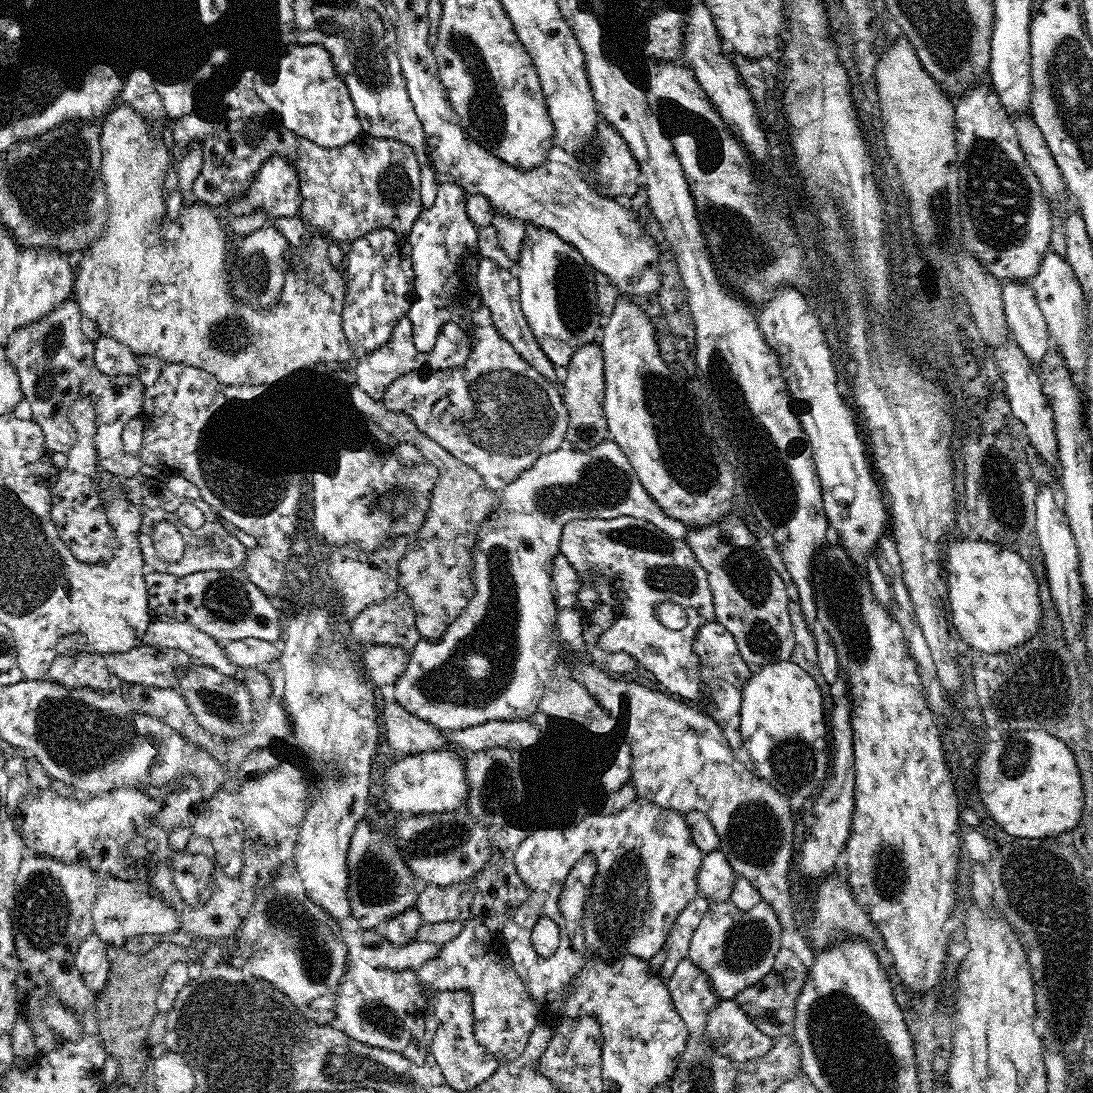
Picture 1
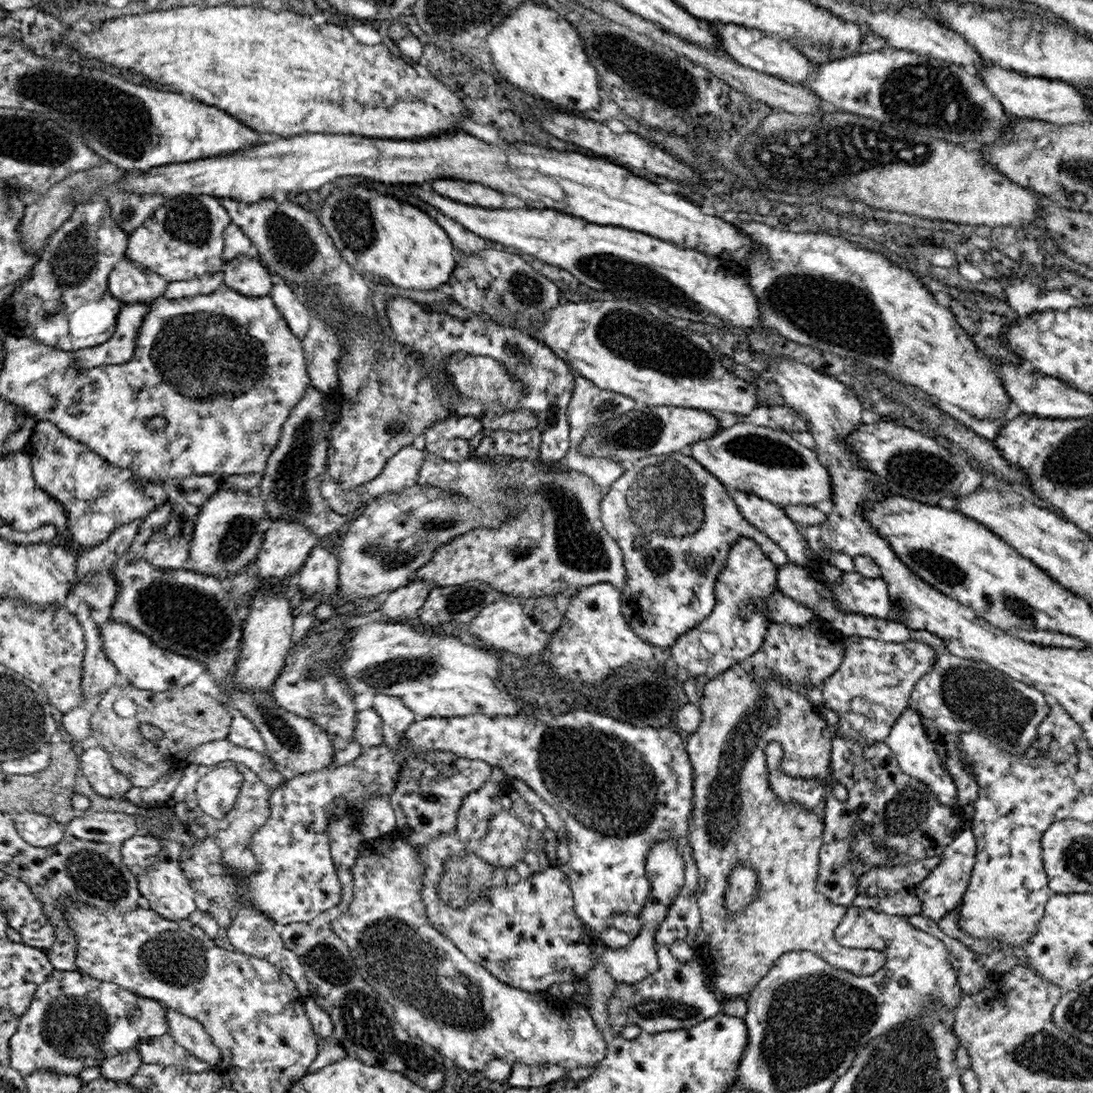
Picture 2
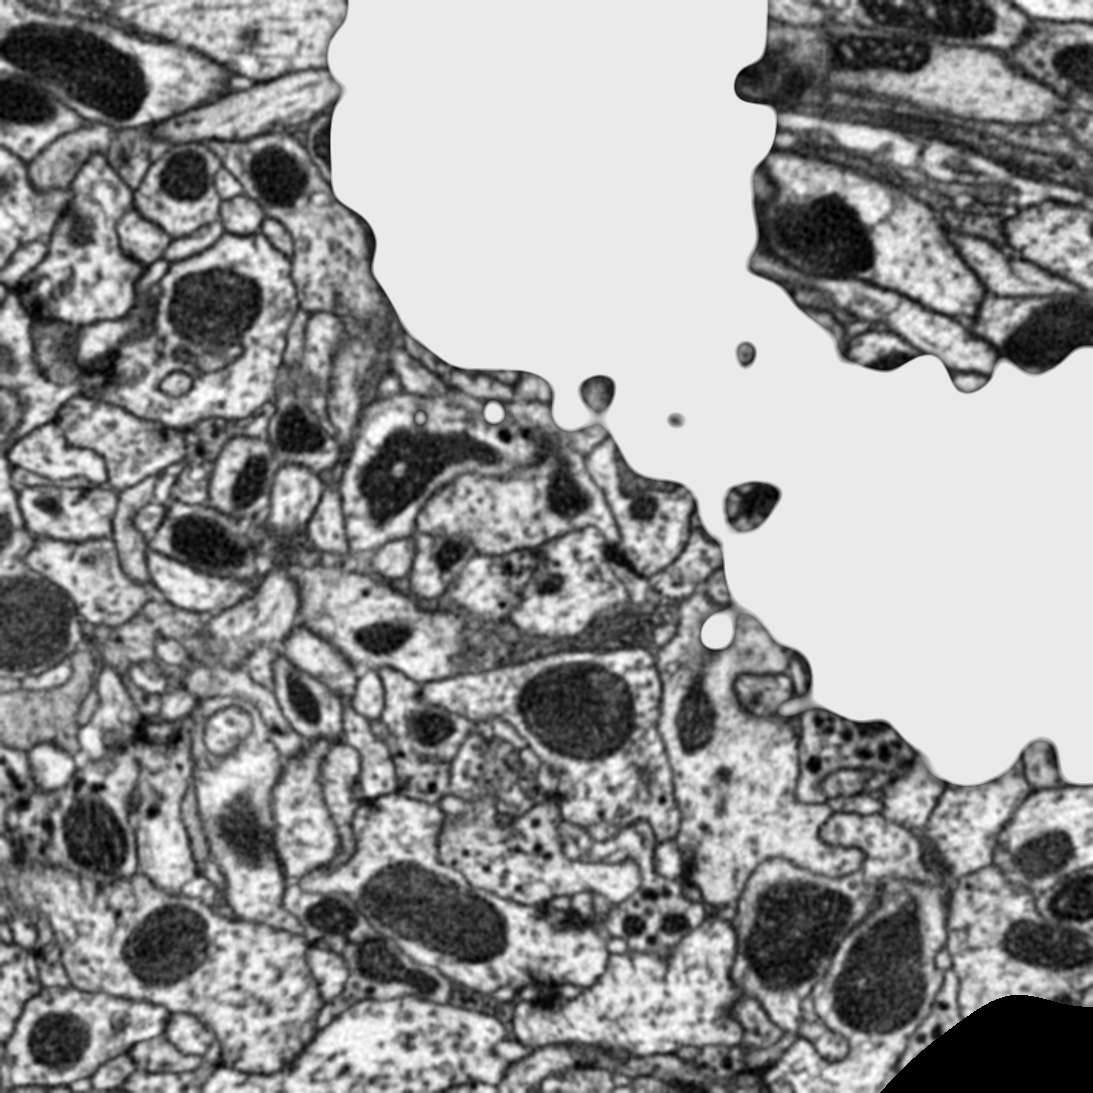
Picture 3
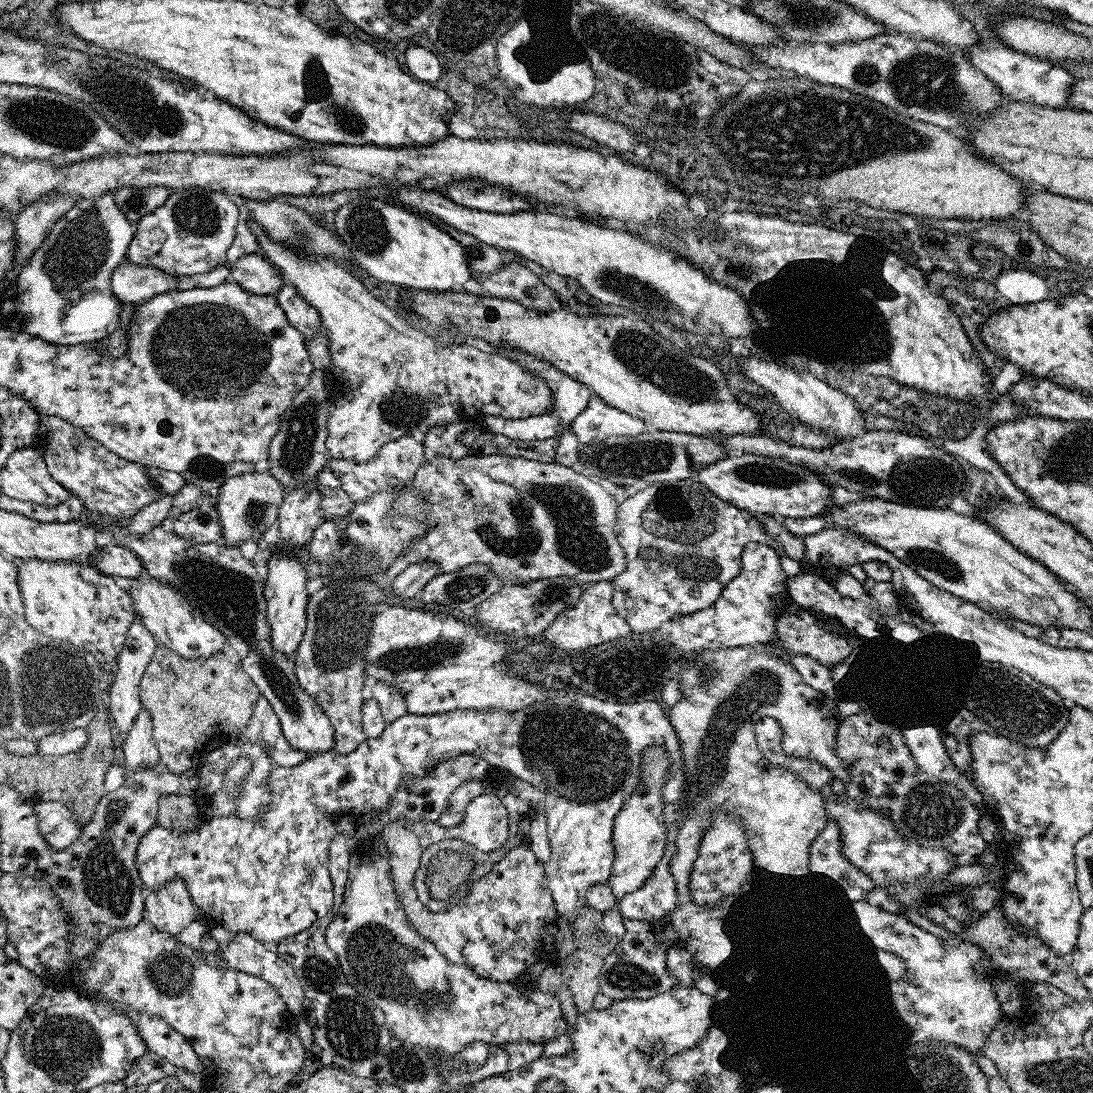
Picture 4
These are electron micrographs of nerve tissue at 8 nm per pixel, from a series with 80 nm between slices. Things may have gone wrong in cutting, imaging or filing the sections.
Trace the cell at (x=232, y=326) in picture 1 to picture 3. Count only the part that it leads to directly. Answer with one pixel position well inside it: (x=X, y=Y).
(x=735, y=778)

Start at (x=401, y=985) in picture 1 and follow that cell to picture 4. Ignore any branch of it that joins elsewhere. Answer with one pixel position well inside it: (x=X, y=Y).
(x=14, y=533)

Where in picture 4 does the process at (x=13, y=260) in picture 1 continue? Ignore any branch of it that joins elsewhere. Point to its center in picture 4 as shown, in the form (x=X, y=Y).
(x=615, y=1052)

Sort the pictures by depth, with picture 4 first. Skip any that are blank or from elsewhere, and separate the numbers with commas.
4, 2, 3, 1

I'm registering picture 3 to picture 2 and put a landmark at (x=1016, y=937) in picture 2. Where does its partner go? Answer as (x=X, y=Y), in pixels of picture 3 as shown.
(x=992, y=834)

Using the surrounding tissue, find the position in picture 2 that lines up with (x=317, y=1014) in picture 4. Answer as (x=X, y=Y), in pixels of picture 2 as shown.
(x=327, y=1002)

